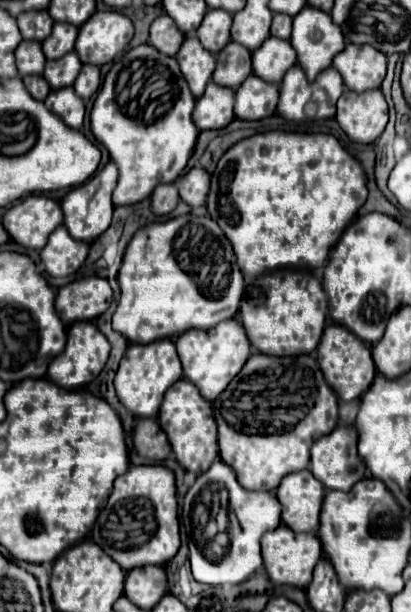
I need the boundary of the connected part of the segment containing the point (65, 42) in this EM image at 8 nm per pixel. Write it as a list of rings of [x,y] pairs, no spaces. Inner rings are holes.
[[[54,23],[50,37],[42,41],[42,49],[46,59],[58,59],[64,57],[74,49],[74,41],[78,37],[78,29],[70,23]]]

